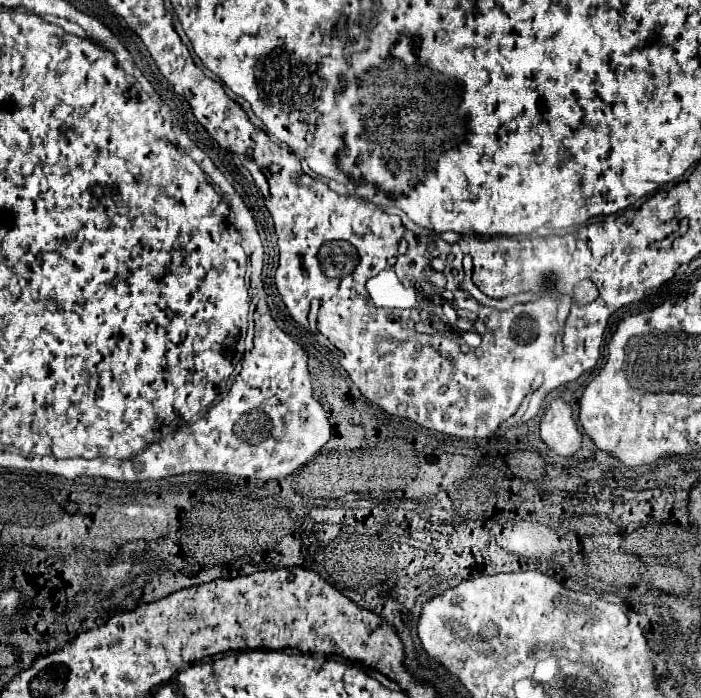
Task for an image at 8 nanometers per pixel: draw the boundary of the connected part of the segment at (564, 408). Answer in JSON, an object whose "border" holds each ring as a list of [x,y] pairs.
{"border":[[[554,398],[540,420],[540,438],[560,456],[574,456],[580,450],[582,434],[572,418],[572,406],[564,398]]]}

